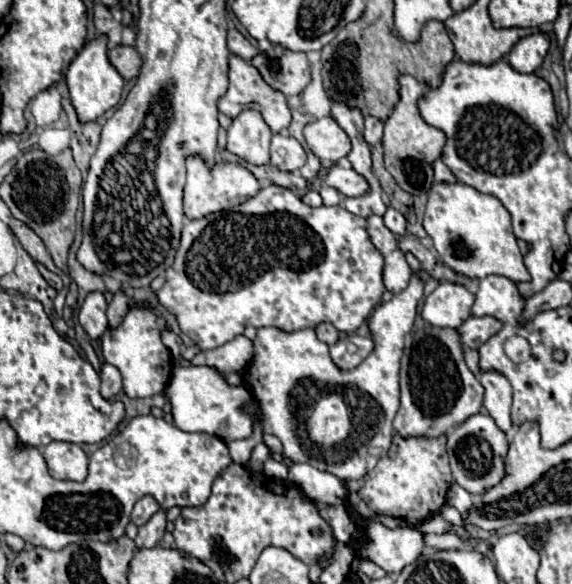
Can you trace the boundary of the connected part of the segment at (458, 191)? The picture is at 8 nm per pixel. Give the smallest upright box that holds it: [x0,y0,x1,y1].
[424,182,530,282]

